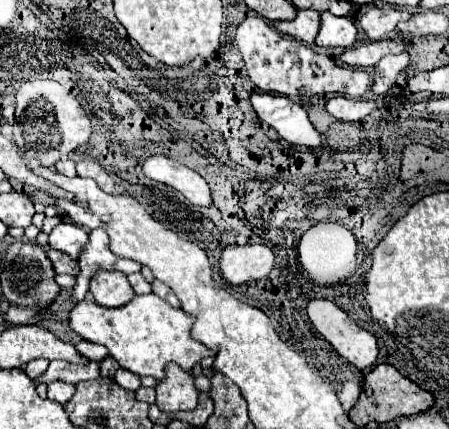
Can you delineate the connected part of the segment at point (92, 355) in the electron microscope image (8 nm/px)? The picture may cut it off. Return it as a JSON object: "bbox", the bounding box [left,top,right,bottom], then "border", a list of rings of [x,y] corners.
{"bbox":[75,341,109,361],"border":[[[79,341],[77,345],[75,345],[75,349],[81,353],[81,355],[85,355],[85,357],[89,357],[91,361],[101,361],[101,359],[105,359],[107,355],[109,355],[109,351],[105,349],[105,347],[101,347],[101,345],[97,345],[97,343],[89,343],[89,341]]]}

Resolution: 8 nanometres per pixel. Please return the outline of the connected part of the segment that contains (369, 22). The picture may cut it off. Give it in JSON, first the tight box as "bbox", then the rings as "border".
{"bbox":[359,7,411,41],"border":[[[373,7],[361,17],[359,25],[371,41],[379,41],[387,33],[395,31],[399,21],[407,21],[409,17],[411,17],[411,13],[399,11],[399,9],[393,9],[393,7]]]}

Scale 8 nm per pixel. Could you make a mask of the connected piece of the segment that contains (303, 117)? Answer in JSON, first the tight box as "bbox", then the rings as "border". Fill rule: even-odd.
{"bbox":[251,93,321,147],"border":[[[251,93],[251,103],[259,119],[273,127],[287,143],[301,147],[321,145],[321,135],[311,125],[305,109],[291,99],[271,93]]]}

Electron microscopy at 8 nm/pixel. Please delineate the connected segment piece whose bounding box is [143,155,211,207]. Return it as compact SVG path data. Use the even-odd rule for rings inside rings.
M151 155L143 163L143 173L153 181L159 181L177 189L193 205L201 205L201 207L211 205L211 191L209 191L207 181L199 173L195 173L193 169L189 169L187 165L171 157Z

